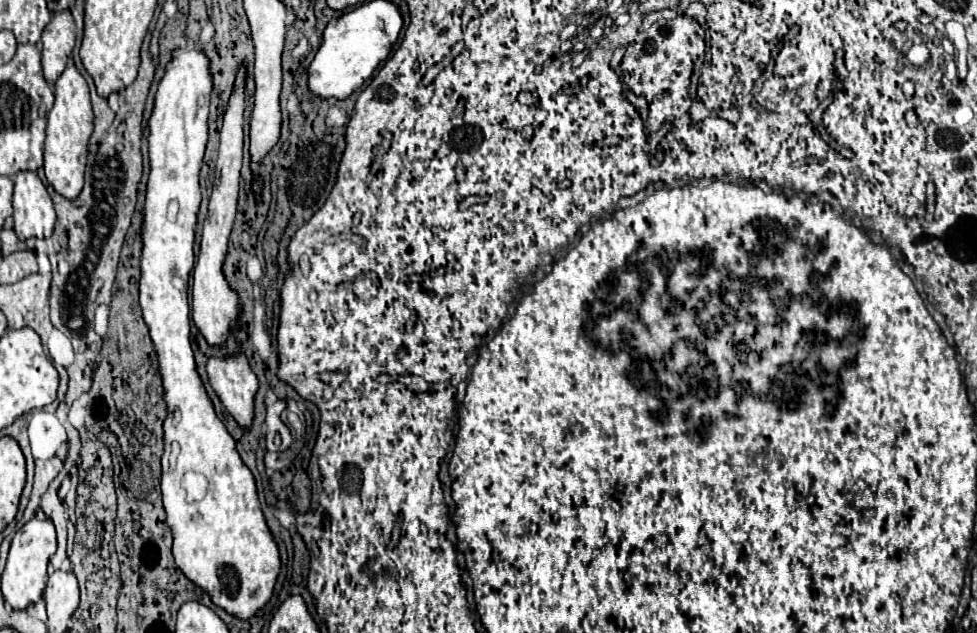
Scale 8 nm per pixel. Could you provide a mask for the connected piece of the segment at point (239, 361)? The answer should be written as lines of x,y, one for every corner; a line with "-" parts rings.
245,355
225,359
211,357
207,361
207,373
211,387
227,413
239,423
239,427
249,431
255,417
255,393
259,383

